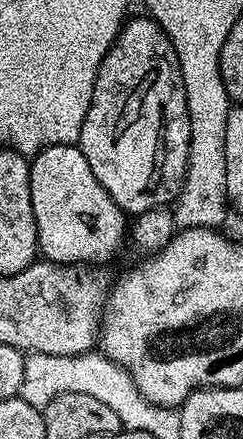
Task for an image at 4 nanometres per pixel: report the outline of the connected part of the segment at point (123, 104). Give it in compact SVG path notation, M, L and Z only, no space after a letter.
M128 17L109 52L101 60L93 88L93 100L81 124L79 151L89 160L93 176L128 216L149 212L158 206L170 207L183 187L189 160L189 108L181 68L171 38L155 23L154 18Z

